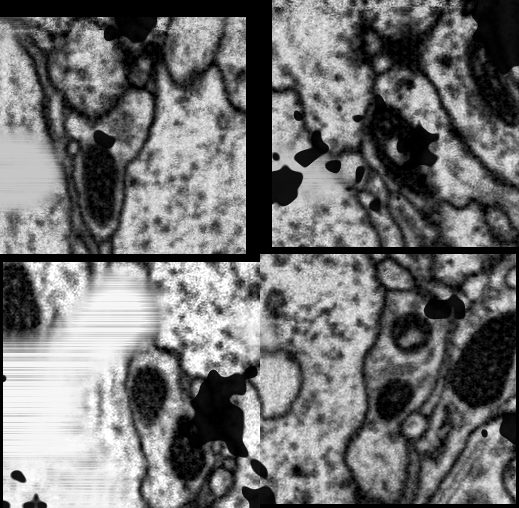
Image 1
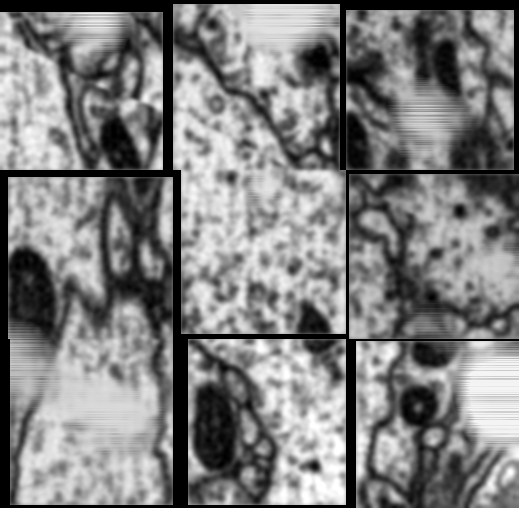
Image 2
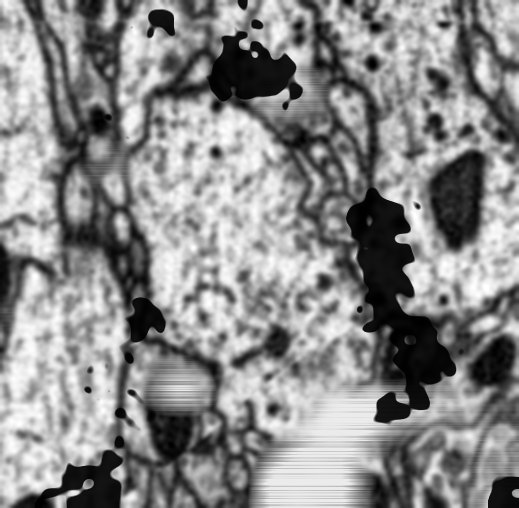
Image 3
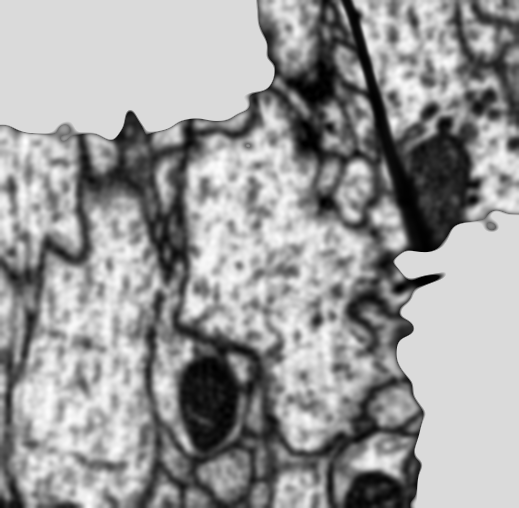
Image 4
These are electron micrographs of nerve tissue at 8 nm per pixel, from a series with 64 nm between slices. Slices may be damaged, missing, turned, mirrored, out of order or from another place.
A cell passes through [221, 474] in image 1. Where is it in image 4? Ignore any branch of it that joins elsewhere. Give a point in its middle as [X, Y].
[258, 498]

